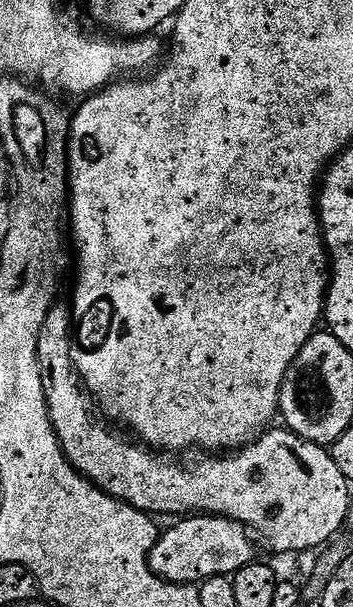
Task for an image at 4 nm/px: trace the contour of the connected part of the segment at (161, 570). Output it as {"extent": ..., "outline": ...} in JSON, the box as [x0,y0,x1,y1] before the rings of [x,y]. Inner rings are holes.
{"extent":[148,514,257,584],"outline":[[[206,514],[188,516],[177,522],[180,522],[177,526],[170,527],[165,534],[163,531],[157,537],[148,557],[150,568],[159,578],[168,582],[196,584],[206,578],[223,578],[237,574],[242,568],[257,561],[257,543],[253,535],[247,526],[232,518]]]}

